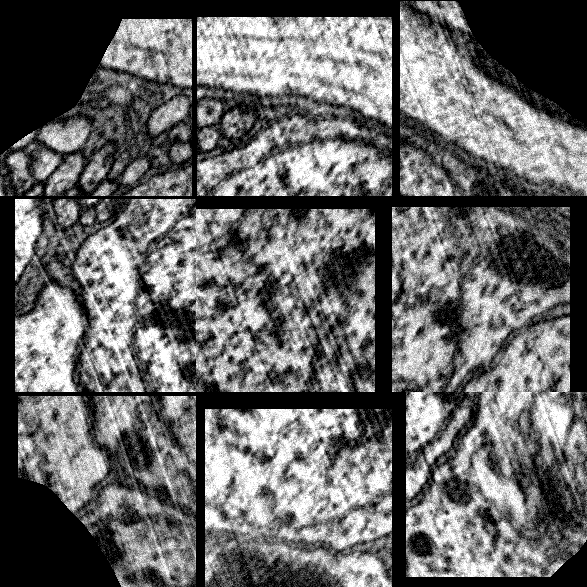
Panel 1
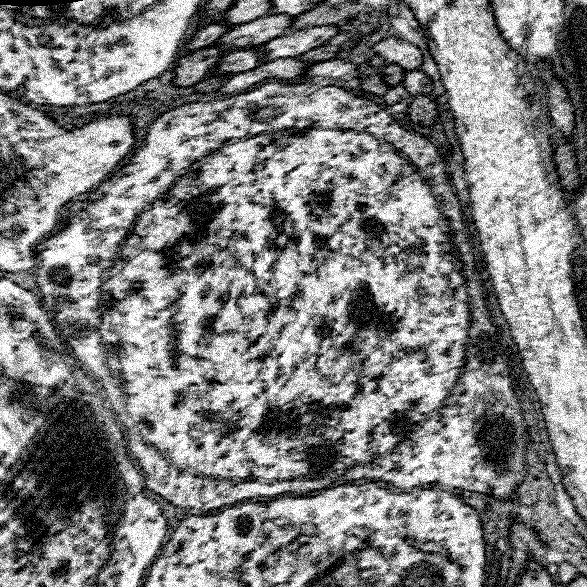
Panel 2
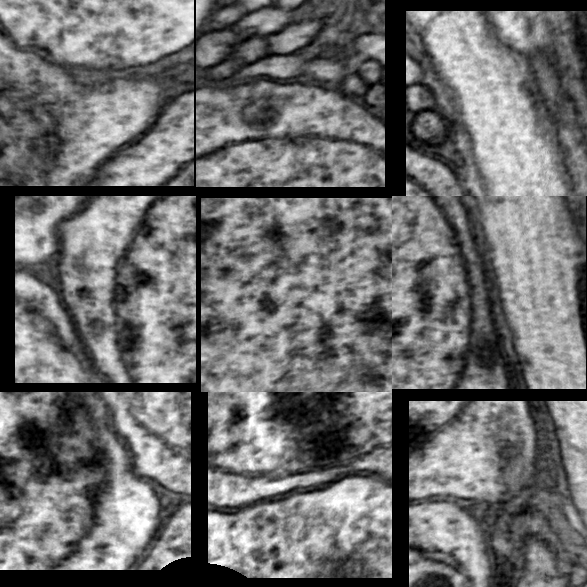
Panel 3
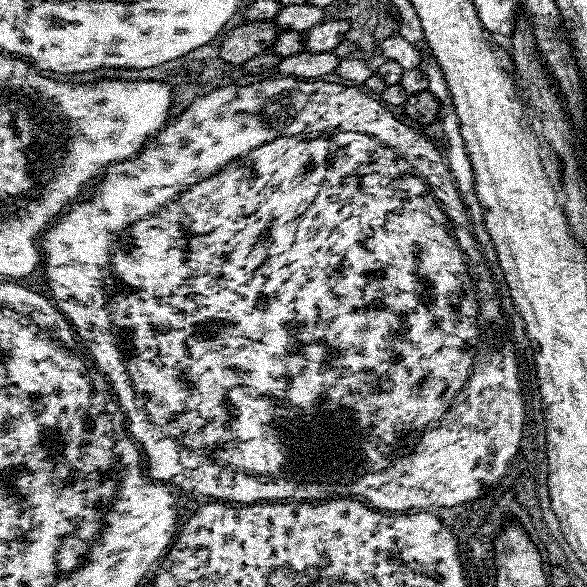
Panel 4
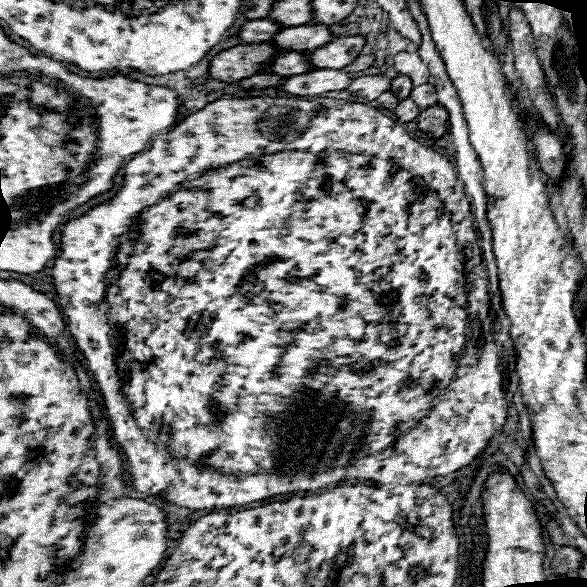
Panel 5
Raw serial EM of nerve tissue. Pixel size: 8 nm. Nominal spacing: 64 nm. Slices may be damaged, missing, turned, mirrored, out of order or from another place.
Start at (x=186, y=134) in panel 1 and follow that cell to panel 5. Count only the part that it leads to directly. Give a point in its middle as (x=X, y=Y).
(x=400, y=85)

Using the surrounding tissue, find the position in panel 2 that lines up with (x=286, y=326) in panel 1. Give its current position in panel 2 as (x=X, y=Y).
(x=300, y=319)

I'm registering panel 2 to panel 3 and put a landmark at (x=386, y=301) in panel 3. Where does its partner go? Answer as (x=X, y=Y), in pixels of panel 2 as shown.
(x=374, y=286)

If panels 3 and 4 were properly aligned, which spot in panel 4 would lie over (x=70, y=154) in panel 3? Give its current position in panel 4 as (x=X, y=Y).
(x=51, y=171)

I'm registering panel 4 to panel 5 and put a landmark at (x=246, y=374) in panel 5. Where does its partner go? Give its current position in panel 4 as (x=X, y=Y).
(x=265, y=379)

